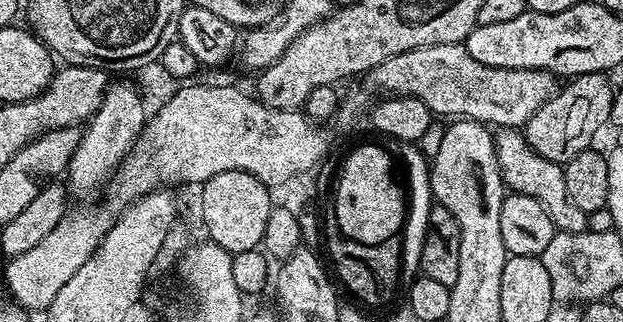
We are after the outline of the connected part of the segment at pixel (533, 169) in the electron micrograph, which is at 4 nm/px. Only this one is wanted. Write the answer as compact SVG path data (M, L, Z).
M503 129L496 134L495 152L504 186L510 192L540 200L542 207L549 213L550 220L553 221L556 230L565 232L588 230L588 212L577 208L577 205L568 199L562 164L551 162L547 158L535 154L527 140L523 138L522 132L515 129Z

